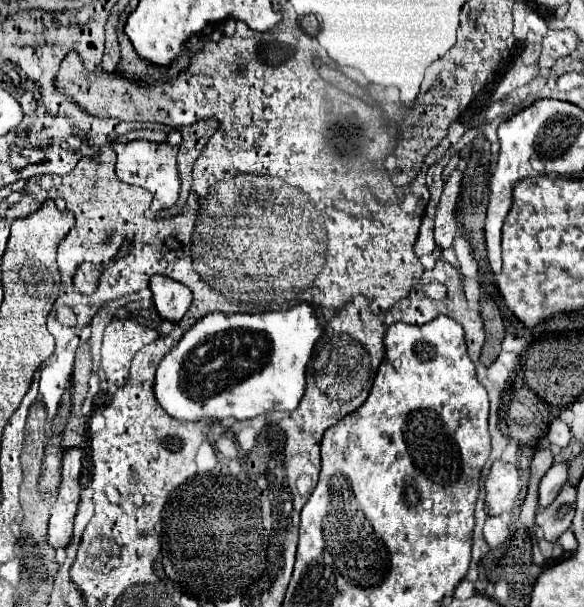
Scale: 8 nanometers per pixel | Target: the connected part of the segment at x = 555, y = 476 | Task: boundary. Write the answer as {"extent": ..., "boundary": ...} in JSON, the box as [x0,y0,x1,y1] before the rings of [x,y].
{"extent":[540,463,566,509],"boundary":[[[554,463],[540,481],[540,509],[546,509],[566,483],[566,463]]]}

